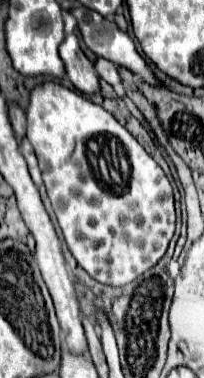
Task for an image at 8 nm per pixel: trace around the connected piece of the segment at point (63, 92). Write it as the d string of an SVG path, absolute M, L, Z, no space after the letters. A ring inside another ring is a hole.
M55 81L39 83L29 95L25 137L39 159L43 183L65 243L77 263L95 281L123 287L151 269L165 255L175 231L171 183L155 159L107 109Z

